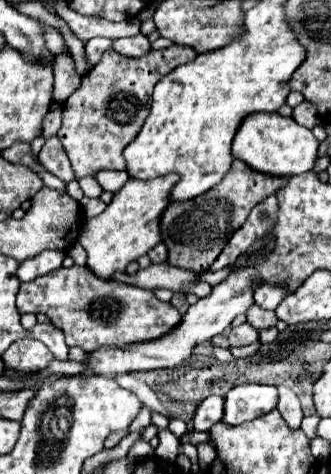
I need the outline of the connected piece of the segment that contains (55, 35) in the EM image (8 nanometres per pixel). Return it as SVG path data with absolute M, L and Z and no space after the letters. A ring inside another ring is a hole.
M44 25L44 35L46 35L48 49L50 49L52 53L56 53L56 55L66 53L66 43L64 43L62 35L60 35L56 29L52 29L52 27L46 27L46 25Z

